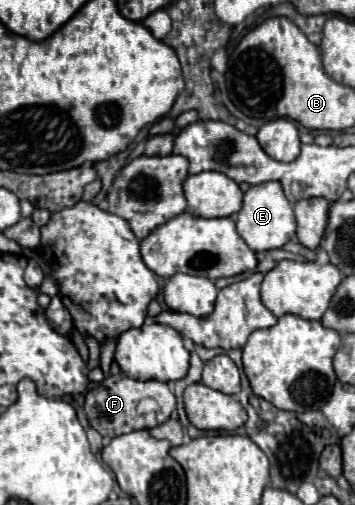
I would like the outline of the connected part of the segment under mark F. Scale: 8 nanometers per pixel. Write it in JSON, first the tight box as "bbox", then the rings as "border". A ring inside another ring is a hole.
{"bbox":[84,374,176,436],"border":[[[116,374],[116,376],[108,376],[102,384],[98,384],[92,392],[86,394],[86,402],[84,402],[84,412],[88,416],[88,422],[92,428],[96,428],[102,436],[120,436],[120,434],[128,434],[134,430],[142,430],[142,428],[154,428],[160,422],[164,422],[166,418],[170,418],[170,414],[176,410],[176,400],[172,390],[168,388],[168,384],[158,382],[158,380],[148,380],[148,382],[140,382],[134,378],[128,378],[126,374]],[[144,398],[152,398],[158,402],[160,412],[150,412],[150,414],[140,414],[138,402]]]}

